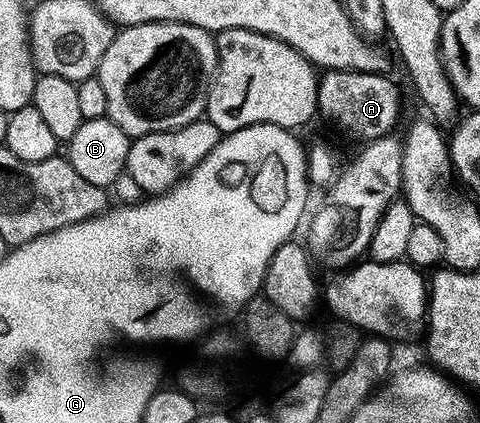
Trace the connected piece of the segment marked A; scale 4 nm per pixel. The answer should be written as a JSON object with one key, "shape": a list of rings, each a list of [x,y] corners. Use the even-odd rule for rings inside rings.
{"shape":[[[329,70],[319,78],[319,109],[337,129],[351,138],[360,138],[360,143],[375,142],[386,138],[399,122],[399,90],[387,79],[386,73],[370,74],[360,70]]]}

